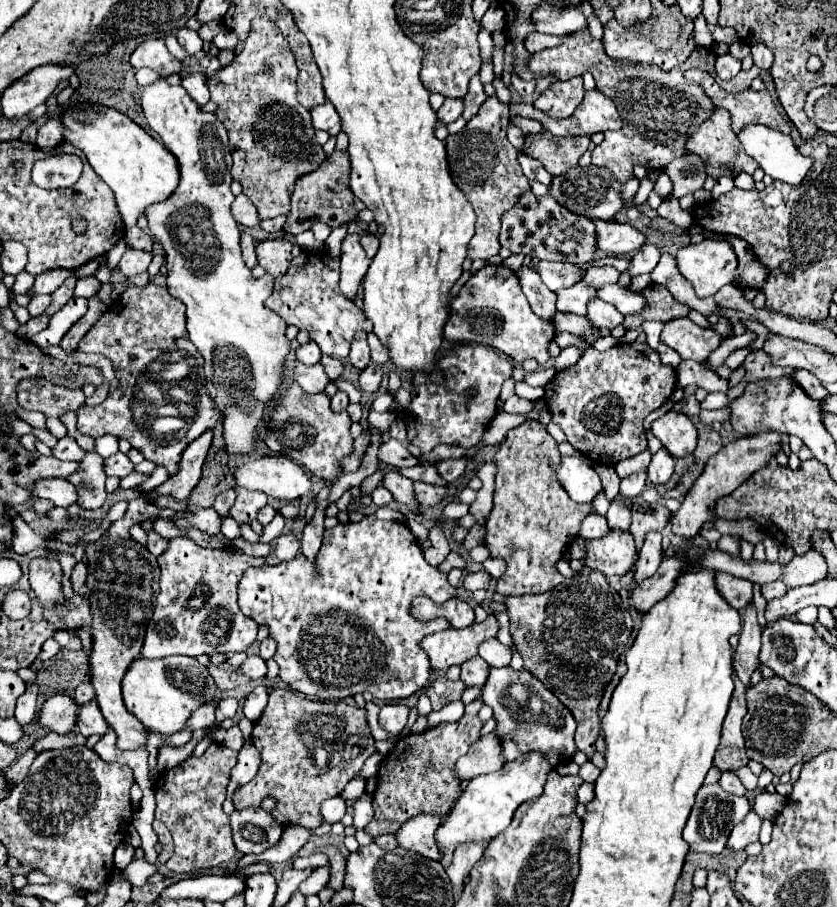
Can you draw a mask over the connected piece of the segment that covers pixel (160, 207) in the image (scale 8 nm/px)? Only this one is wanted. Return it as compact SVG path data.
M165 78L147 86L141 96L143 112L147 124L159 134L163 146L177 158L179 164L179 184L165 202L151 204L145 210L151 236L163 246L167 256L167 290L173 298L187 306L187 332L189 340L197 346L205 358L205 382L217 410L225 416L225 442L229 454L249 454L255 450L255 434L263 428L263 416L267 410L267 400L281 388L283 362L291 350L291 342L285 338L287 324L265 308L263 302L271 296L273 276L253 278L251 270L245 266L239 248L239 228L231 216L231 204L235 196L231 194L231 152L227 130L217 122L215 114L199 112L199 106L189 98L183 86L171 86Z

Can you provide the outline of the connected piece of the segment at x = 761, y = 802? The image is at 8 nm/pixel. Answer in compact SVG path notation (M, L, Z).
M761 792L757 798L755 798L755 804L753 804L753 810L763 818L763 820L773 820L781 808L785 807L785 798L779 796L779 794L769 794L769 792Z

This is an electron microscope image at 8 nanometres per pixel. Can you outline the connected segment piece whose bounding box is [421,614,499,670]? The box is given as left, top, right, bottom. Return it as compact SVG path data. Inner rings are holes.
M489 614L485 622L471 624L469 628L449 628L421 640L421 648L429 656L433 670L447 670L453 664L461 664L477 656L477 648L483 640L495 638L499 626L497 618Z

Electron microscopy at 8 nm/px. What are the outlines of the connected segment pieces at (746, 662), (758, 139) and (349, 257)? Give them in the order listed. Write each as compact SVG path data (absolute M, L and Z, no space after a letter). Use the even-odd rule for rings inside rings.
M755 608L743 610L743 634L739 636L739 646L733 654L733 668L737 678L749 686L751 674L759 666L759 648L761 648L761 628L757 624Z
M749 124L745 126L739 134L737 134L743 150L753 158L757 160L759 168L771 176L773 180L781 180L781 182L787 182L791 186L797 186L805 174L809 172L809 166L811 166L811 158L805 158L803 154L797 154L797 146L793 144L791 136L779 132L779 130L773 130L773 128L767 128L763 124Z
M347 234L347 238L343 240L343 248L341 248L341 280L339 280L339 288L341 294L349 300L355 300L357 290L363 282L365 270L369 268L369 258L365 256L365 250L361 250L359 242L357 242L357 234Z

